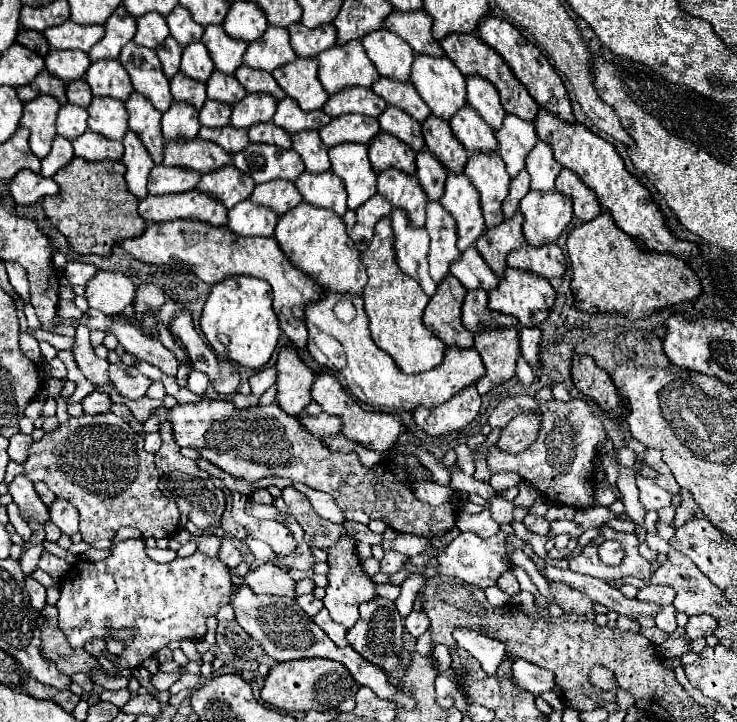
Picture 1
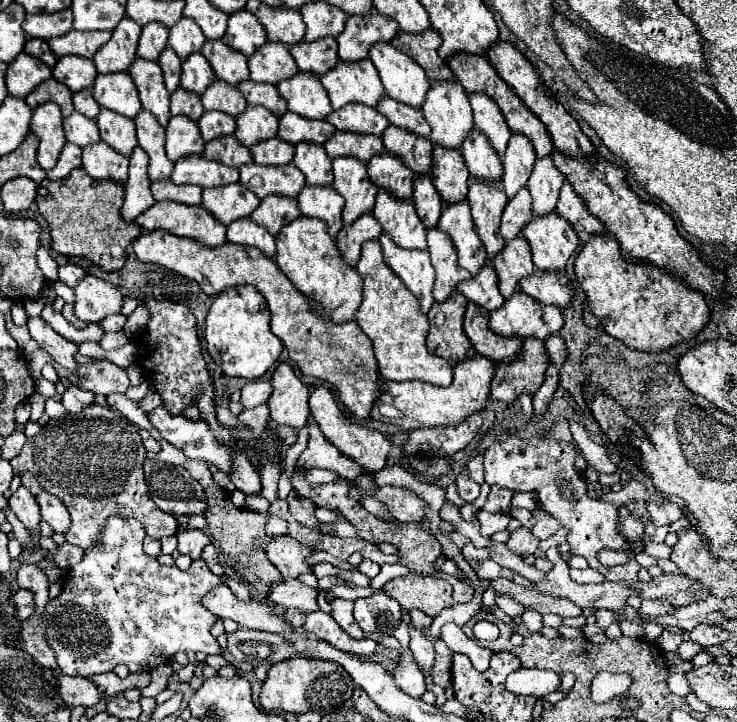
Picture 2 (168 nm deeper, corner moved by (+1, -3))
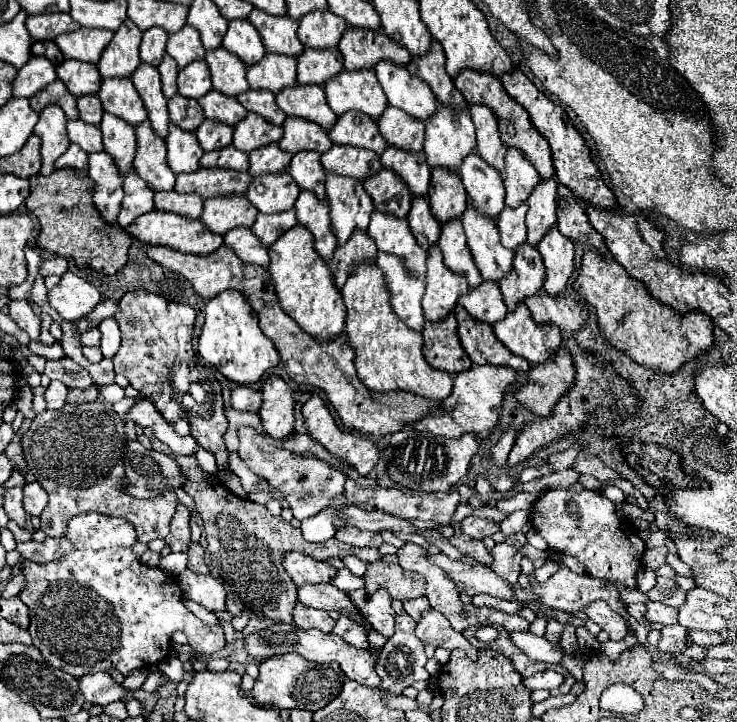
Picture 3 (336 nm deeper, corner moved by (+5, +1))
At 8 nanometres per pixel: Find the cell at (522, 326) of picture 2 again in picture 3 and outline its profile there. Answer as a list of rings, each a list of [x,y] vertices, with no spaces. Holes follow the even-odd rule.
[[[520,304],[504,320],[496,322],[494,334],[512,354],[526,358],[530,364],[548,362],[562,344],[560,330],[550,324],[534,324],[526,304]]]

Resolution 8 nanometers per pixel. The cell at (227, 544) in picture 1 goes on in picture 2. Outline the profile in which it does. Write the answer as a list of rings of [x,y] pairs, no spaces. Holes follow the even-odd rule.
[[[208,544],[208,546],[204,548],[202,560],[208,564],[208,568],[210,568],[214,574],[224,576],[224,564],[220,562],[220,552],[218,552],[218,548],[216,548],[214,544]]]

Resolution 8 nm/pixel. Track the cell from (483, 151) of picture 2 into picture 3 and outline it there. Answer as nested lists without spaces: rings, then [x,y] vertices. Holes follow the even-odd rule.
[[[476,152],[464,158],[460,180],[472,206],[492,220],[504,210],[504,184],[500,172],[488,166]]]

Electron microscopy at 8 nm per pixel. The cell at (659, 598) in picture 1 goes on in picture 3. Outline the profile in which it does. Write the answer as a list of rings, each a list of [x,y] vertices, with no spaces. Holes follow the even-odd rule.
[[[648,602],[648,612],[646,612],[646,620],[648,622],[658,622],[658,624],[664,624],[664,626],[672,626],[672,624],[678,624],[678,610],[676,608],[670,608],[662,602]]]

